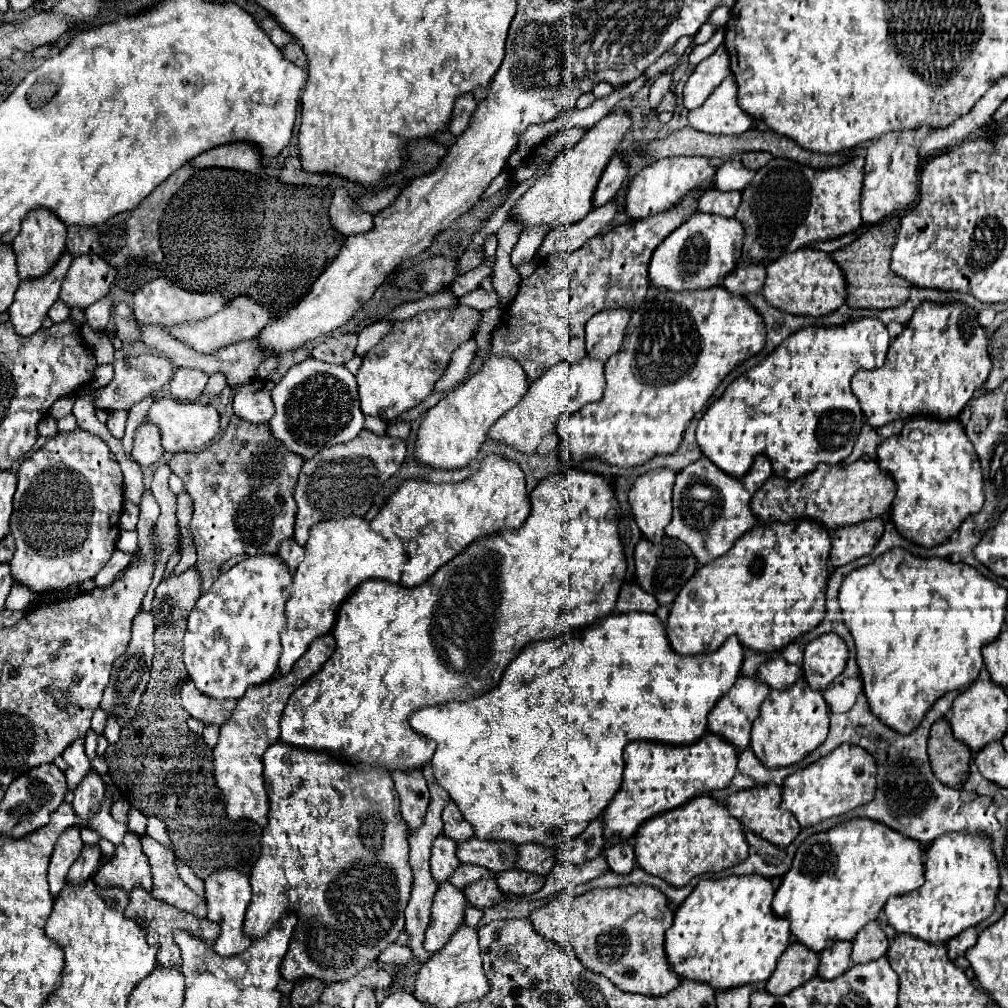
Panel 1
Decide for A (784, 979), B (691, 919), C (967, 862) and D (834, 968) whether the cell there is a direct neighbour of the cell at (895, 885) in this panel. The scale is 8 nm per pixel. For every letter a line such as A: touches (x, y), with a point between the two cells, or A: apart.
A: touches (805, 946)
B: touches (780, 916)
C: touches (924, 871)
D: touches (836, 941)

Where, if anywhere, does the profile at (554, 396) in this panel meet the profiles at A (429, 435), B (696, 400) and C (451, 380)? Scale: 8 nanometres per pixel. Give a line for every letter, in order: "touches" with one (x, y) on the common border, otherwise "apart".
A: touches (508, 409)
B: touches (591, 401)
C: apart

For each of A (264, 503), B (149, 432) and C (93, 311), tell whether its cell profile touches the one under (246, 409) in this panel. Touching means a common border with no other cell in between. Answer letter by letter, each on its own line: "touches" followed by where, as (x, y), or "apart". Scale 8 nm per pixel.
A: touches (249, 421)
B: apart
C: apart

